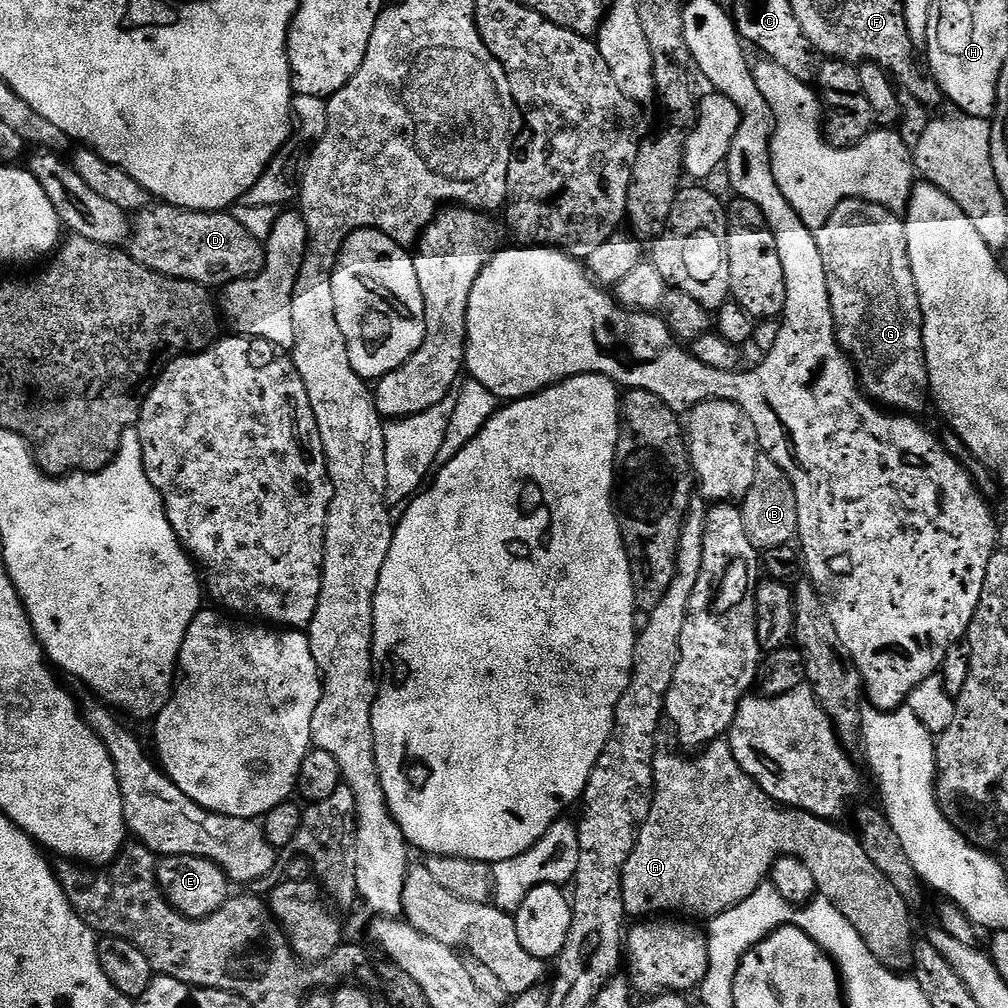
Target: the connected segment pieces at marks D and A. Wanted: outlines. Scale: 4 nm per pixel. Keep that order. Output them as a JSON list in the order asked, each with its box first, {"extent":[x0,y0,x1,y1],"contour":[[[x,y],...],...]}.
[{"extent":[126,203,264,290],"contour":[[[153,203],[135,213],[126,248],[142,266],[146,266],[163,276],[202,284],[209,290],[219,289],[225,284],[233,284],[234,281],[244,280],[248,276],[257,276],[264,269],[263,243],[245,230],[241,223],[236,222],[231,211],[228,210],[195,212],[189,208],[176,208],[173,204]]]},{"extent":[622,738,913,974],"contour":[[[721,738],[716,740],[699,754],[693,756],[696,756],[693,760],[687,760],[684,756],[675,756],[674,753],[667,752],[664,746],[657,747],[656,758],[652,767],[654,770],[654,786],[656,787],[656,791],[652,793],[652,809],[642,826],[638,842],[622,870],[622,902],[624,903],[625,913],[629,917],[652,918],[657,914],[671,914],[676,918],[691,918],[696,922],[710,922],[718,914],[730,910],[735,904],[742,902],[746,898],[750,898],[750,894],[754,894],[754,890],[762,887],[763,880],[760,879],[763,876],[765,879],[771,873],[772,864],[778,857],[793,856],[802,862],[806,862],[806,867],[814,874],[817,893],[823,899],[834,902],[834,906],[838,906],[838,910],[842,910],[842,914],[846,914],[846,919],[849,920],[850,926],[854,926],[854,930],[858,930],[858,934],[862,934],[862,942],[866,942],[866,946],[870,946],[870,954],[874,954],[874,958],[878,958],[878,962],[882,962],[887,968],[891,968],[897,974],[907,973],[913,967],[913,909],[909,908],[907,902],[902,898],[902,894],[898,894],[898,890],[894,890],[894,882],[890,882],[890,878],[886,878],[886,874],[882,874],[882,870],[878,870],[878,866],[874,866],[874,862],[870,862],[870,854],[866,854],[859,835],[852,833],[851,836],[846,829],[840,828],[844,826],[841,826],[839,823],[823,820],[814,814],[803,812],[797,808],[789,808],[788,805],[780,804],[774,798],[770,798],[770,794],[766,794],[766,790],[762,790],[762,786],[758,786],[758,782],[754,782],[754,778],[750,778],[750,774],[746,774],[746,770],[742,770],[742,766],[738,766],[738,758],[734,758],[732,747],[728,744],[727,739]]]}]

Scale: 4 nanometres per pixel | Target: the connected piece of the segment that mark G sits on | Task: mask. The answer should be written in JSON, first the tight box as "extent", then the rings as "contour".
{"extent":[816,200,929,414],"contour":[[[844,200],[834,214],[830,214],[826,226],[818,229],[816,241],[826,266],[836,337],[841,350],[852,362],[864,395],[885,409],[900,414],[920,414],[929,391],[928,367],[924,357],[922,306],[914,282],[914,270],[910,266],[904,220],[869,200]]]}

